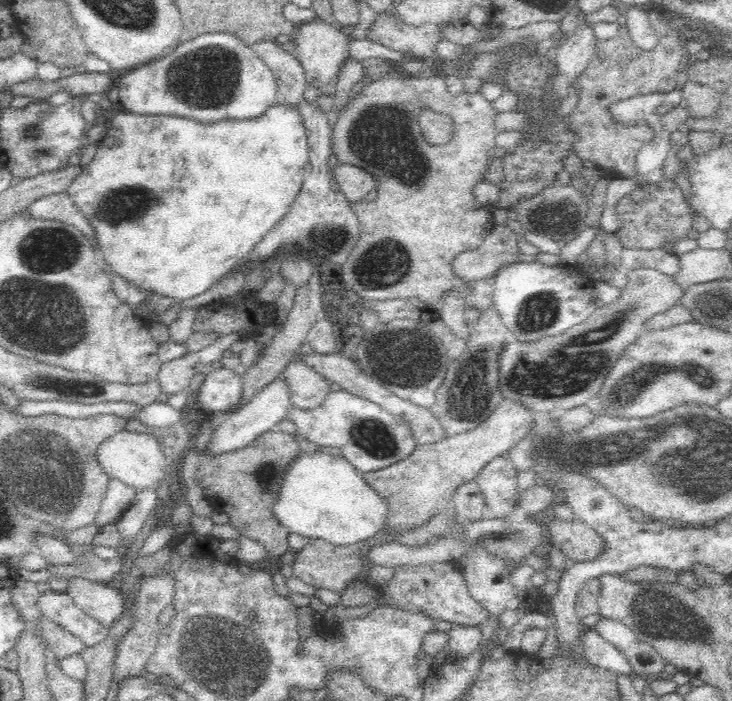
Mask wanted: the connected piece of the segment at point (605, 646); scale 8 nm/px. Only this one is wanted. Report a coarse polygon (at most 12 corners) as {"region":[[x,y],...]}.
{"region":[[594,628],[582,638],[586,662],[606,672],[634,676],[628,658]]}

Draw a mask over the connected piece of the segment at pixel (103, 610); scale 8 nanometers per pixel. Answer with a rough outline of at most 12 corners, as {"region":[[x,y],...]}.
{"region":[[70,580],[66,594],[110,630],[126,614],[126,596],[110,584]]}

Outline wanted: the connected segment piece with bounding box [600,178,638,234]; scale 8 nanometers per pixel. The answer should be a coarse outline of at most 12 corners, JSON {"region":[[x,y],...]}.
{"region":[[632,178],[612,180],[602,206],[600,228],[606,234],[620,230],[618,202],[638,188]]}

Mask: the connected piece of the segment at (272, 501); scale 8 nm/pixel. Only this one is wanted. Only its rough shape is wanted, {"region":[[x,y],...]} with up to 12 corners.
{"region":[[272,430],[204,460],[196,480],[240,536],[282,558],[276,518],[290,466],[306,448]]}

